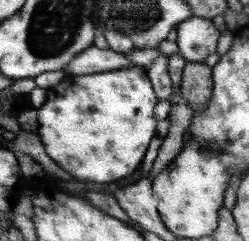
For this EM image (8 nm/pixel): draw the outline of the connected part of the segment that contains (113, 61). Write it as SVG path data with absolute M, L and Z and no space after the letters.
M93 44L93 47L87 47L62 70L66 75L80 76L101 73L102 71L115 71L122 67L131 66L138 65L132 63L129 57L123 54L99 49Z

